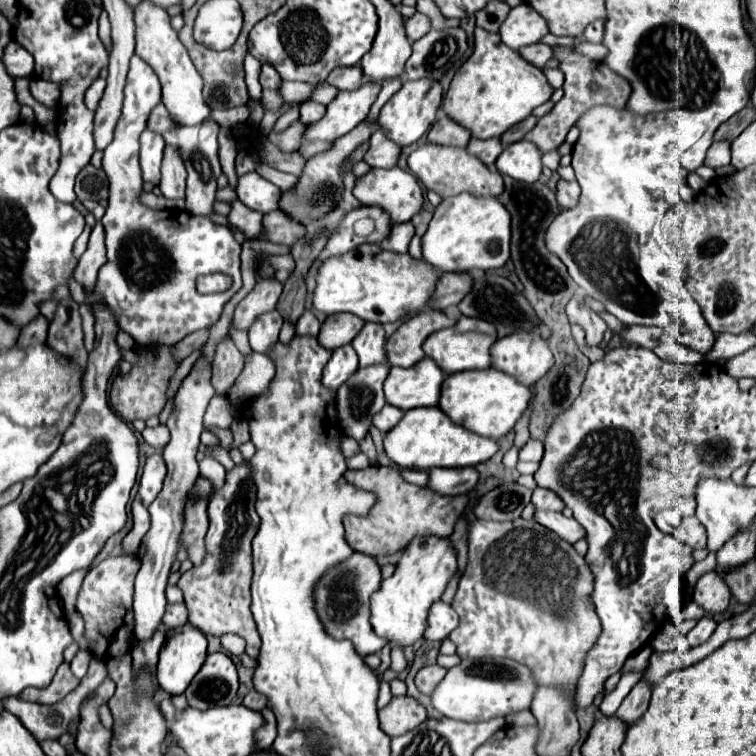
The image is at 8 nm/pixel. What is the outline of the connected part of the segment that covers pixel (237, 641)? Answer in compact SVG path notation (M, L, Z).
M222 635L220 641L222 641L224 649L232 655L240 655L244 651L244 639L238 635Z

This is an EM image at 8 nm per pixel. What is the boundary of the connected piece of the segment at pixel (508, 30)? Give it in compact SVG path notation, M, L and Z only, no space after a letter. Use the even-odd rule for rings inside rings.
M520 3L518 7L510 9L508 17L500 25L500 39L510 49L538 43L546 33L546 21L532 7L528 7L528 3Z

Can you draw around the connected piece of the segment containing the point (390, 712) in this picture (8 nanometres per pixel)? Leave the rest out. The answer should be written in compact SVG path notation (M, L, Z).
M392 697L392 701L378 711L380 727L390 737L398 737L408 733L426 721L426 709L412 697Z

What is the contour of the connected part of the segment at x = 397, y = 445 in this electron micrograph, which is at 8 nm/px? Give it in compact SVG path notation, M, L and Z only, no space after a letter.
M416 407L406 411L404 419L388 431L384 437L384 449L386 455L400 467L428 471L430 467L474 467L488 461L500 447L498 441L476 435L466 427L452 423L440 407Z

